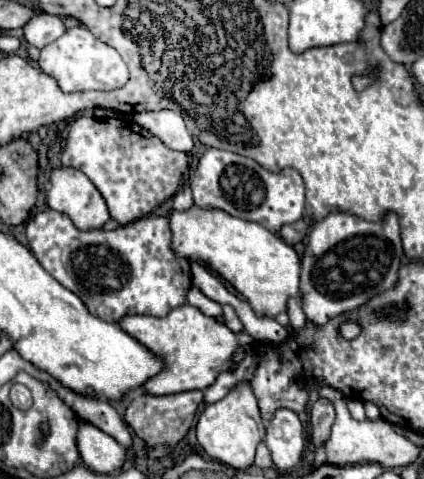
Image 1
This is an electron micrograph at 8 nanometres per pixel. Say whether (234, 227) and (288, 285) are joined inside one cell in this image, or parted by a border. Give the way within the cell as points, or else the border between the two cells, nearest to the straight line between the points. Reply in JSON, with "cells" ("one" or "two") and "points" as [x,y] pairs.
{"cells":"one","points":[[251,236],[277,274]]}

